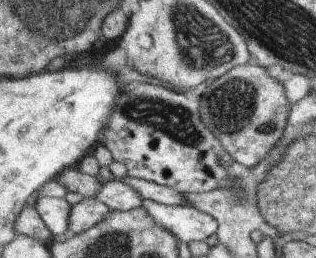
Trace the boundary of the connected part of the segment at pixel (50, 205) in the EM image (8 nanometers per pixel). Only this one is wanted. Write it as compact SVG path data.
M44 196L37 198L35 205L56 240L70 235L70 219L73 218L74 206L68 200Z

